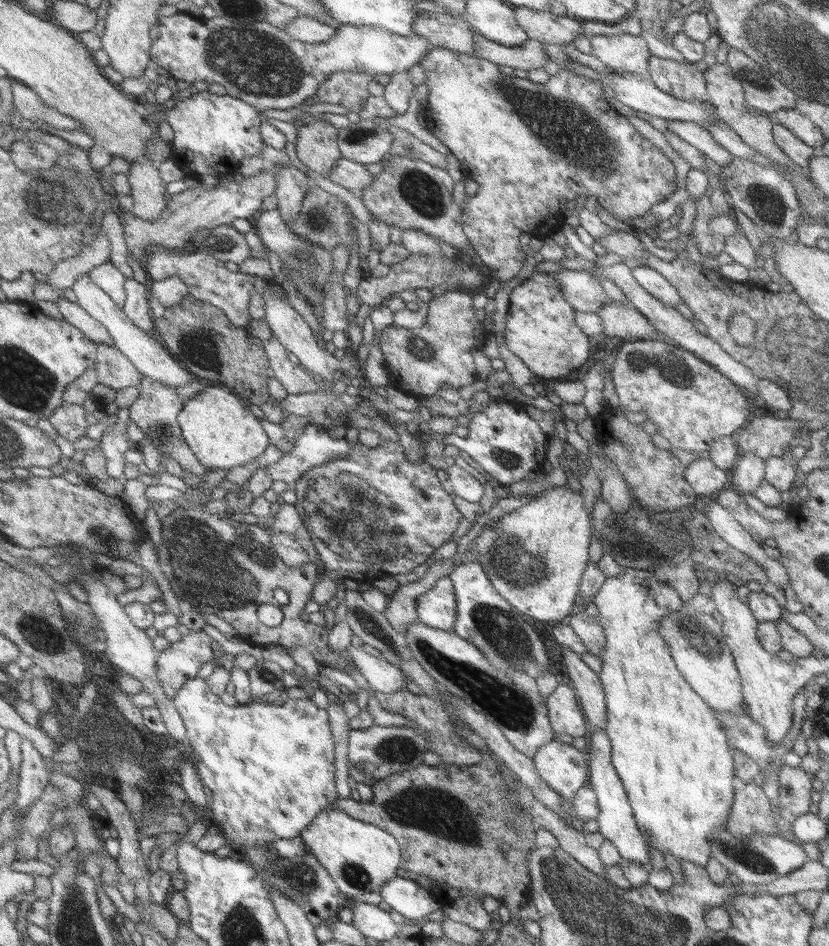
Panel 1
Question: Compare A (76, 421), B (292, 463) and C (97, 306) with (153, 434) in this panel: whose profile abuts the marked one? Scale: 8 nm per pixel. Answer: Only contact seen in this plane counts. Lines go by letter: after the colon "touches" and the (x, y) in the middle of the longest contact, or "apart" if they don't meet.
A: apart
B: apart
C: touches (158, 381)

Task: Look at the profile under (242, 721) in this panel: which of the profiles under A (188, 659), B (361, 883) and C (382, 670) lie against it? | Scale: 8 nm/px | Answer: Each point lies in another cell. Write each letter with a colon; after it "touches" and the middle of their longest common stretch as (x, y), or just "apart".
A: touches (182, 685)
B: touches (313, 820)
C: apart

